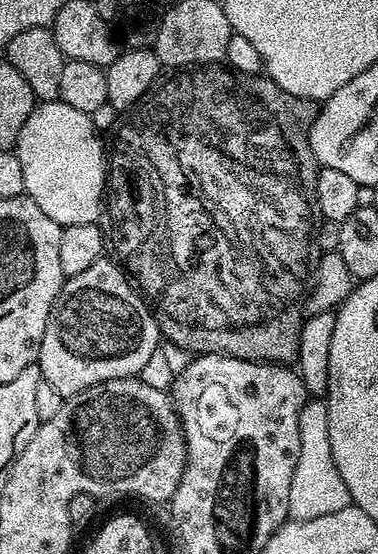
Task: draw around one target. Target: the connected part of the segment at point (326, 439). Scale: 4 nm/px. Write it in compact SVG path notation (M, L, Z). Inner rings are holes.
M309 398L300 410L298 437L300 452L298 465L294 465L294 478L290 480L289 516L292 519L313 519L346 509L352 503L352 498L346 489L346 481L342 481L342 473L338 473L338 465L334 465L334 453L330 449L330 417L323 398Z

